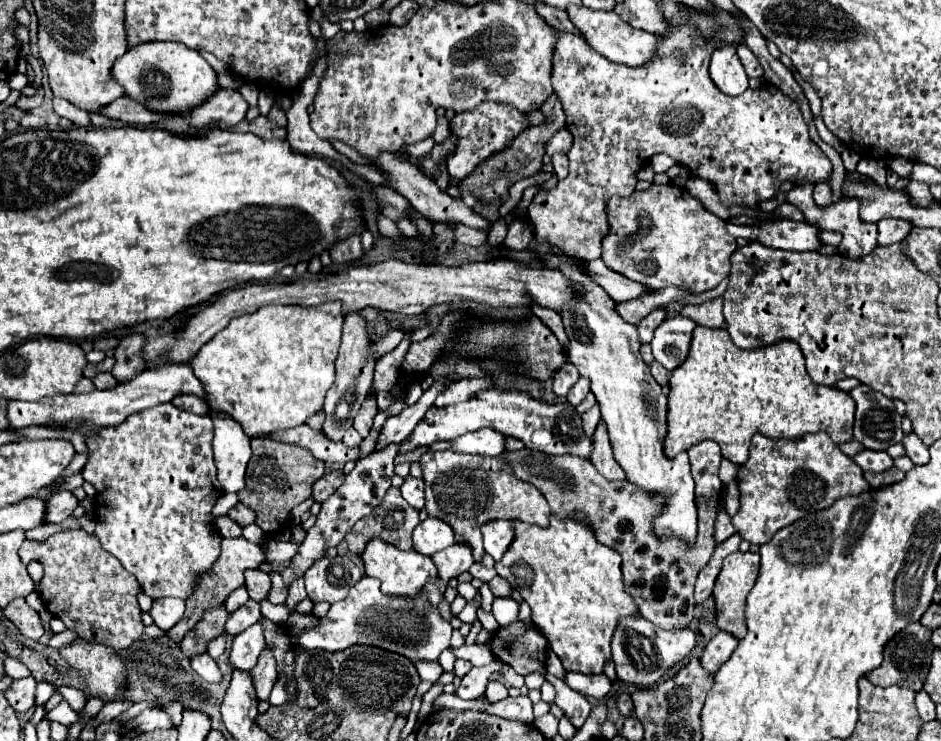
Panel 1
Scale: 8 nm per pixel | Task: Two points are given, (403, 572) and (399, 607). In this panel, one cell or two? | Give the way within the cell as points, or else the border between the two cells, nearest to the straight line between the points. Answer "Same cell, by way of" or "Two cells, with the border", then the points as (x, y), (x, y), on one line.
Two cells, with the border (364, 575), (380, 581), (380, 589), (385, 596), (412, 599), (422, 597), (427, 584), (440, 582), (437, 567), (433, 560), (431, 560), (431, 557)

